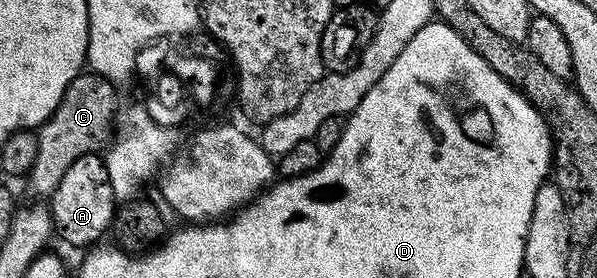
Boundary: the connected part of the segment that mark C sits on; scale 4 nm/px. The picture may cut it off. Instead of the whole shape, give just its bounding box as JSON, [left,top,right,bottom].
[25,73,116,197]

